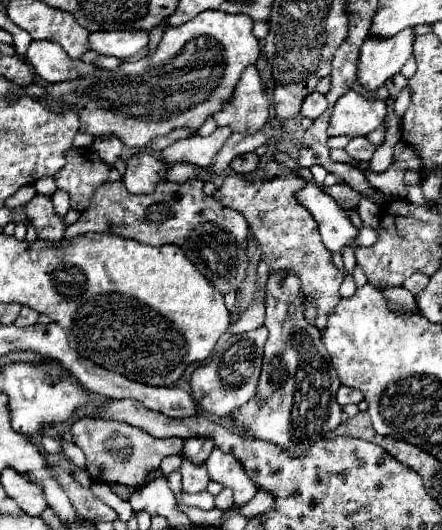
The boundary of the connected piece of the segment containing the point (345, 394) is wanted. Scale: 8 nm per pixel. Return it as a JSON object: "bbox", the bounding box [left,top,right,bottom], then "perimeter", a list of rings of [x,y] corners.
{"bbox":[336,386,364,406],"perimeter":[[[340,386],[338,390],[338,396],[336,396],[338,404],[340,406],[346,406],[346,404],[360,404],[364,400],[364,394],[354,390],[354,388],[346,388],[346,386]]]}

